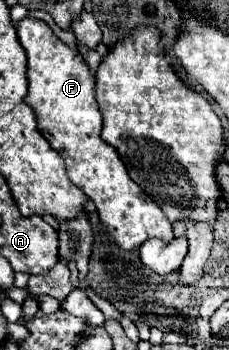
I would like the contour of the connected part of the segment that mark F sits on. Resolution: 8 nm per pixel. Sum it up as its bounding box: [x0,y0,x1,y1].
[16,17,174,249]

